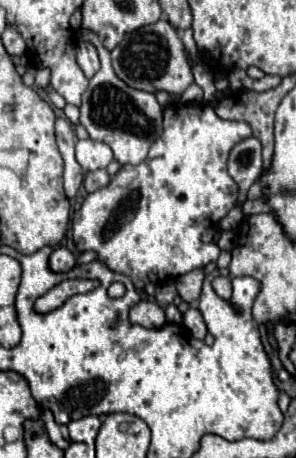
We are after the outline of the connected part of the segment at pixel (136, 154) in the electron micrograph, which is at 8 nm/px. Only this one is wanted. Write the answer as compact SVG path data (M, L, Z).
M80 30L82 40L88 40L96 46L100 54L100 70L90 78L90 84L86 92L82 94L82 104L80 104L80 124L88 130L92 140L104 142L112 148L114 160L118 164L140 164L144 162L148 148L152 142L156 142L162 134L162 106L158 104L156 96L144 90L130 88L126 82L116 78L116 72L110 66L110 52L100 44L94 32L90 30Z

